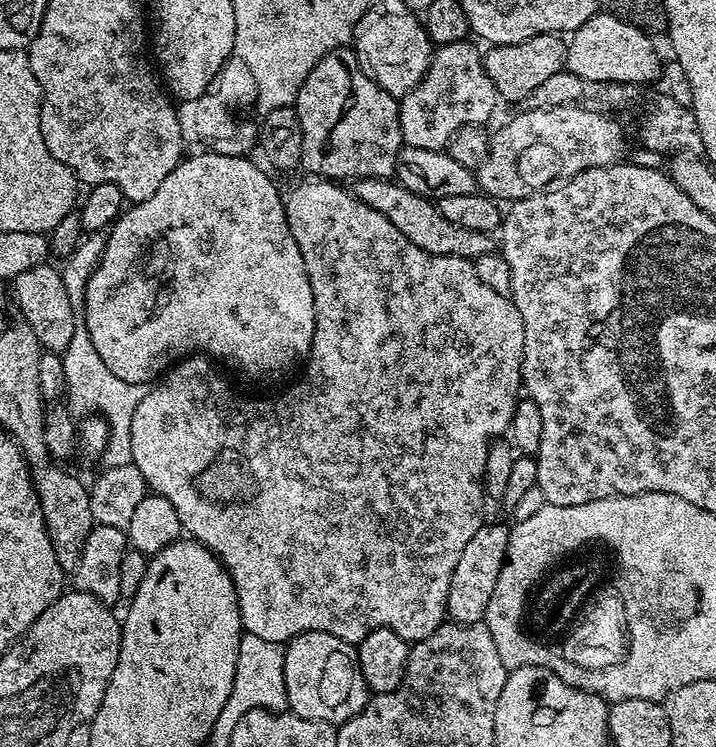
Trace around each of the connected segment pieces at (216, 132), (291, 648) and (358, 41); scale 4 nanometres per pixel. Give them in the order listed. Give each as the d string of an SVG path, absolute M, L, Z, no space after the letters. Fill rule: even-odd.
M229 57L202 95L179 105L177 112L185 139L191 143L198 140L206 142L211 151L227 156L245 155L250 146L250 128L236 120L236 110L248 102L250 104L255 95L256 83L250 68L241 59Z
M303 632L287 641L284 648L284 677L288 708L296 716L307 720L326 720L330 724L341 725L368 705L370 693L362 678L360 663L356 660L356 648L329 632Z
M402 8L398 12L371 15L363 21L362 32L363 28L368 36L357 35L354 40L354 51L363 72L391 96L404 96L424 77L434 51L421 19L409 9Z

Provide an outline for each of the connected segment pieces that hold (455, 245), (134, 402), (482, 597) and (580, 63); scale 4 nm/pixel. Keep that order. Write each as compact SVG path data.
M362 178L355 181L354 195L386 218L390 218L390 222L394 222L394 226L398 226L398 230L402 230L402 234L406 234L406 238L414 242L414 246L430 254L460 256L463 260L475 262L482 254L497 251L498 240L493 233L470 230L467 226L450 222L450 218L442 215L439 207L429 197L406 190L395 179Z
M78 334L70 342L70 346L62 353L64 361L64 387L66 400L73 413L99 414L108 424L108 441L102 453L104 468L126 466L132 463L130 448L130 422L134 418L134 410L138 410L138 402L142 402L146 388L143 384L131 384L114 374L114 370L103 361L102 354L88 334Z
M485 522L474 533L474 538L466 542L458 558L458 566L454 566L448 591L447 615L455 623L479 624L483 621L486 606L490 606L490 597L494 594L494 585L498 583L498 574L502 574L502 562L506 558L509 531L507 523L504 525Z
M601 10L571 33L567 41L567 71L597 86L648 84L660 76L660 56L656 53L652 40L649 33L630 26L630 22L622 22L611 11Z

